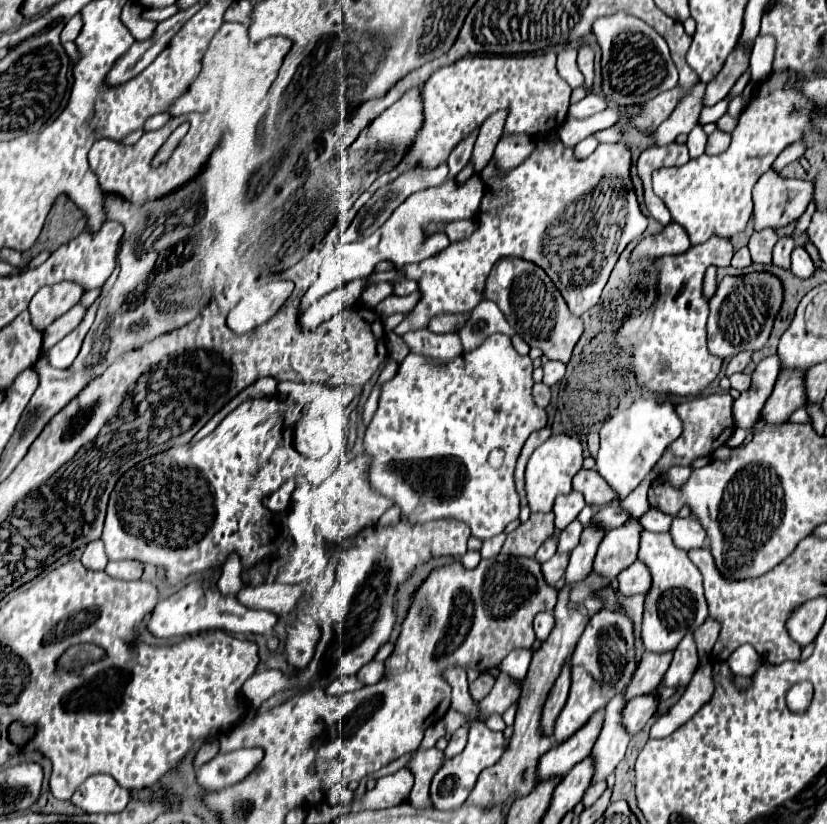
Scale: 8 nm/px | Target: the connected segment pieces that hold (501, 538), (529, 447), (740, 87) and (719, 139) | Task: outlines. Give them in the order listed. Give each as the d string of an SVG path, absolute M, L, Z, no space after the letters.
M497 534L495 538L485 540L483 548L481 548L481 558L493 558L493 556L497 556L499 550L501 550L501 546L503 546L503 542L505 542L505 534Z
M541 428L539 432L533 432L533 434L529 436L529 440L525 442L523 450L521 450L521 456L519 456L517 468L515 468L515 484L517 484L517 492L519 492L519 498L521 498L521 506L527 506L527 496L525 496L525 476L523 476L523 474L525 474L525 464L527 464L527 460L529 460L531 452L533 452L539 444L543 444L549 436L551 436L551 428Z
M749 70L743 73L740 78L737 80L733 88L730 90L728 94L728 99L731 101L733 98L738 96L746 87L746 85L750 82L751 75Z
M715 130L709 140L707 140L707 148L705 148L705 154L709 156L717 156L721 152L725 152L729 148L729 142L731 142L731 136L727 132L721 132L721 130Z

